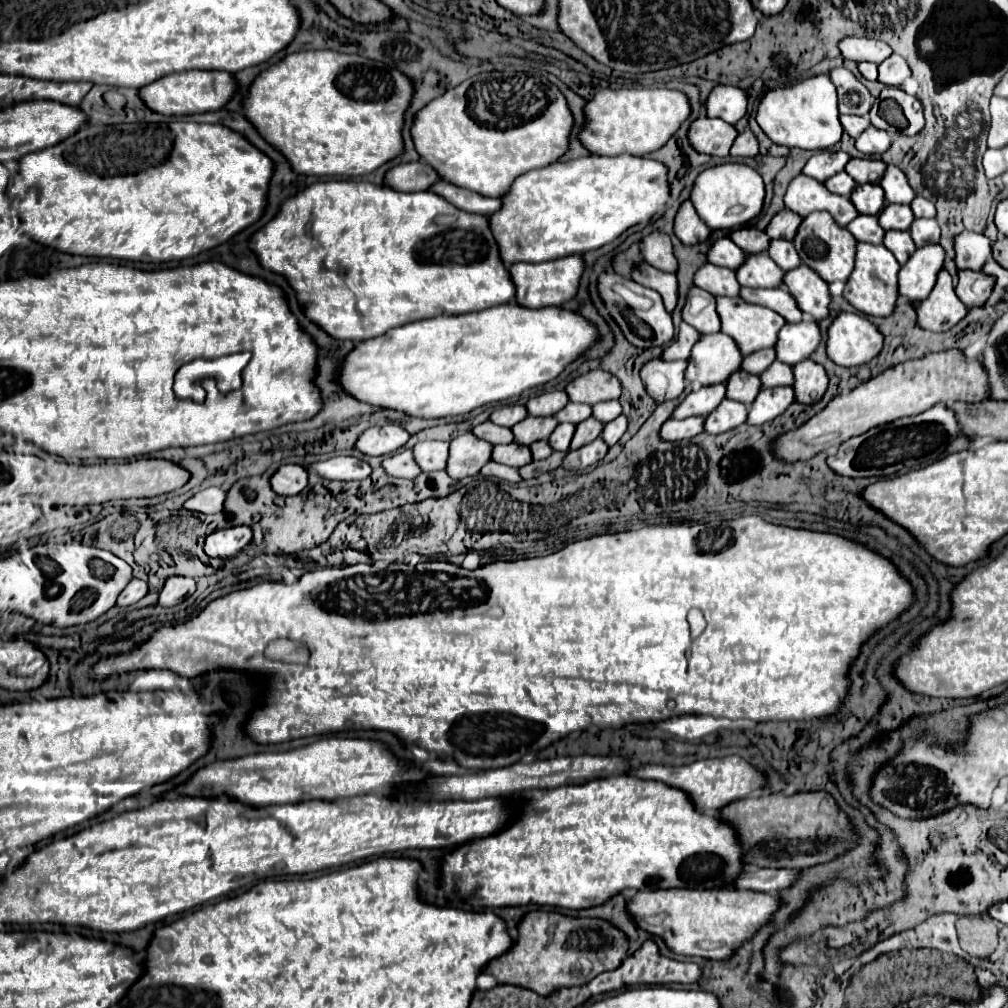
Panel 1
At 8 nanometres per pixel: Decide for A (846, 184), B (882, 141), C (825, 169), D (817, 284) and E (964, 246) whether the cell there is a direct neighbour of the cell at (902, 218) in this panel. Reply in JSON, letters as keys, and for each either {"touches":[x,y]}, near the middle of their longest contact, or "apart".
{"A":"apart","B":"apart","C":"apart","D":"apart","E":"apart"}

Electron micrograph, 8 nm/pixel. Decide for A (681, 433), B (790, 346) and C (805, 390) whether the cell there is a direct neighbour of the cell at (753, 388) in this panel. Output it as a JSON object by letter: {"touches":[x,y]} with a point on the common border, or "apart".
{"A":"apart","B":"apart","C":"apart"}

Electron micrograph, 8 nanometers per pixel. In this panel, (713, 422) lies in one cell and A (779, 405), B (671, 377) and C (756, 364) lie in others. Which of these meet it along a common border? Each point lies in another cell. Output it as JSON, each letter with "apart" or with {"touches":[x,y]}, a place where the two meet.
{"A":{"touches":[747,414]},"B":"apart","C":"apart"}

